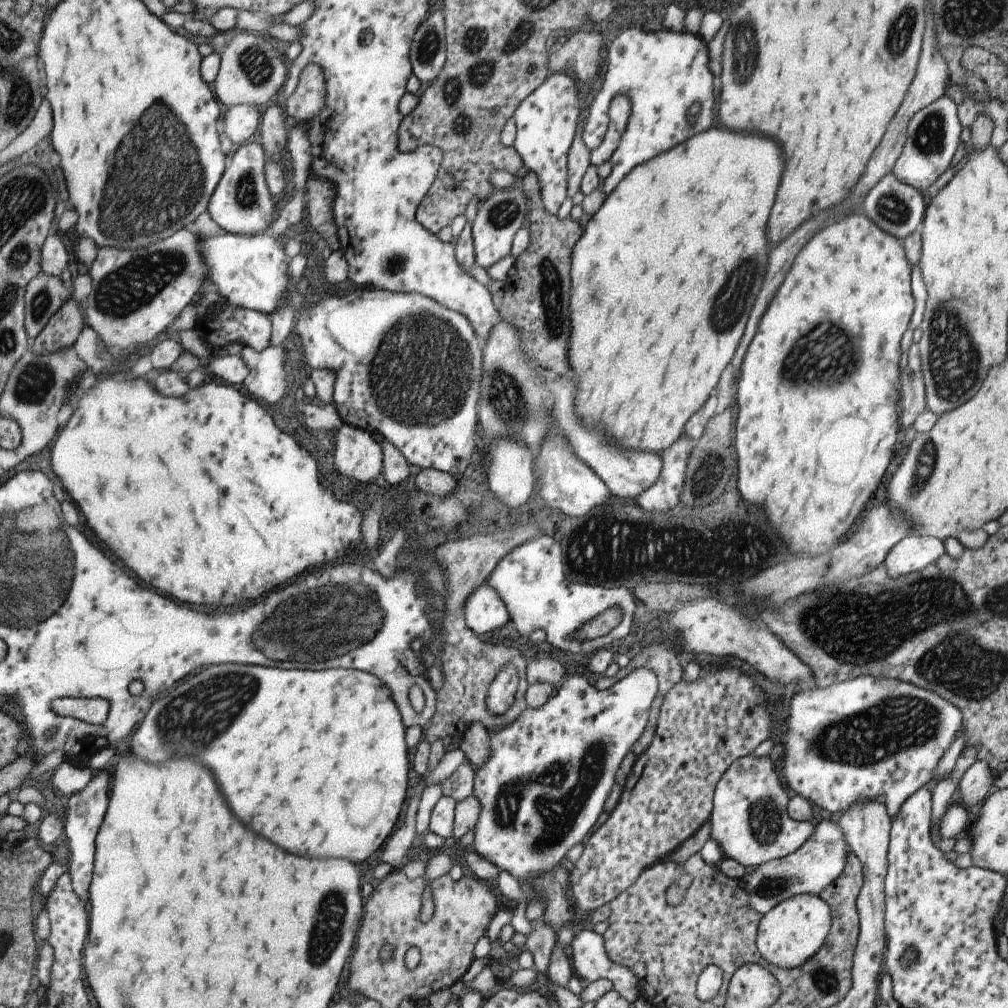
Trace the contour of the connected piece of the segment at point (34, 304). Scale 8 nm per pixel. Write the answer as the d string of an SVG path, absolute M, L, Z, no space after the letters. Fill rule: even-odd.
M38 274L25 291L25 330L35 340L60 306L71 297L60 276Z

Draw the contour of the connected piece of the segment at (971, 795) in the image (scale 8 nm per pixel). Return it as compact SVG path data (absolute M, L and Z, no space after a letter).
M976 760L961 777L957 799L966 808L976 806L988 797L994 782L993 774L986 762Z

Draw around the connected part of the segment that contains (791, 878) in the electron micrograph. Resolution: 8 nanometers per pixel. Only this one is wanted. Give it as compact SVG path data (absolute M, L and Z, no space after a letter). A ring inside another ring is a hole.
M832 820L821 822L816 825L812 837L799 850L746 872L741 881L747 892L747 906L752 911L764 915L774 906L795 895L809 893L819 896L843 872L849 852L838 823Z

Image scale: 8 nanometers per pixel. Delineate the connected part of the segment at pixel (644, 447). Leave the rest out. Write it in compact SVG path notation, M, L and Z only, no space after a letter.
M710 128L680 146L658 154L650 161L636 166L616 189L607 196L602 207L591 218L584 219L581 240L573 247L571 255L571 288L569 310L571 336L568 348L570 378L577 382L577 414L589 429L598 427L607 434L607 441L624 449L662 453L685 433L685 425L696 412L701 412L709 397L716 391L722 370L730 364L738 342L744 334L744 326L762 288L768 267L768 242L766 224L770 208L774 204L780 180L784 172L784 154L778 142L768 136L744 136L742 132Z

